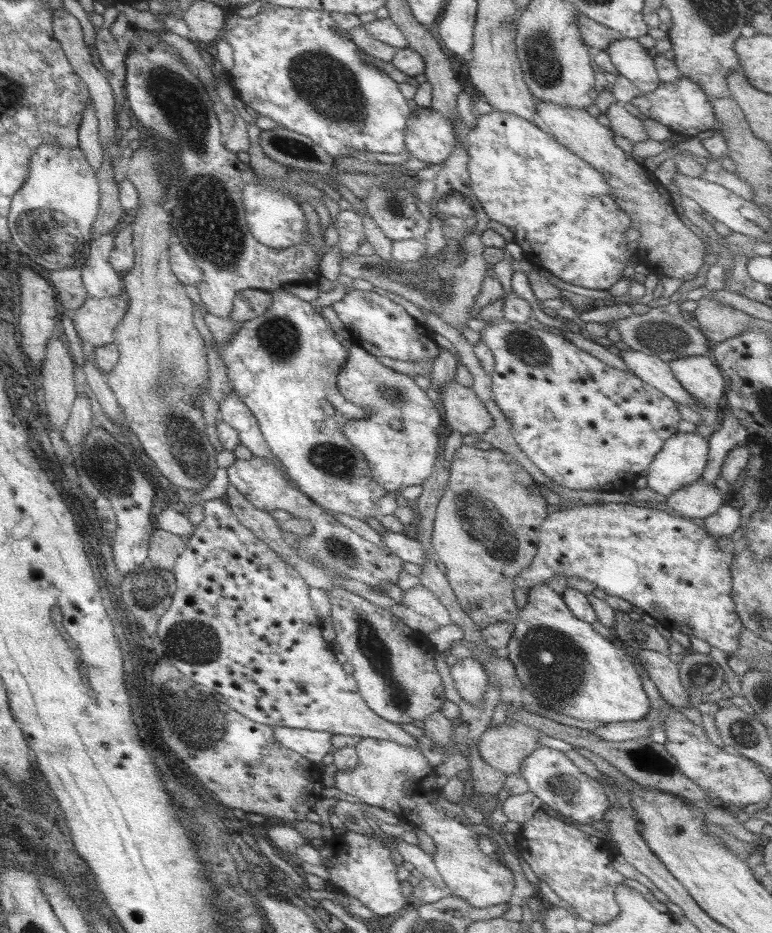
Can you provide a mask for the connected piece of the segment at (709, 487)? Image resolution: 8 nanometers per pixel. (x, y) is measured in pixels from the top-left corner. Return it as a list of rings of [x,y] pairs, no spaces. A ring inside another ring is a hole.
[[[698,479],[673,492],[665,504],[686,519],[704,520],[725,504],[725,497],[714,484],[706,484],[704,480]]]

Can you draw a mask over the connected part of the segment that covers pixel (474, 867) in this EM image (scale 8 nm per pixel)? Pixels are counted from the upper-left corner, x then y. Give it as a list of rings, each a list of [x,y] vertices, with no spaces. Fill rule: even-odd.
[[[363,738],[358,741],[355,750],[359,759],[357,766],[335,774],[334,786],[340,792],[358,798],[362,804],[390,810],[399,818],[399,822],[424,830],[434,840],[436,852],[432,855],[433,863],[450,895],[478,909],[510,901],[515,885],[512,871],[500,862],[495,853],[486,854],[479,847],[479,834],[443,813],[436,804],[438,797],[443,797],[461,805],[465,784],[462,777],[456,775],[449,778],[448,783],[441,787],[437,783],[434,767],[428,764],[421,752],[394,741]]]

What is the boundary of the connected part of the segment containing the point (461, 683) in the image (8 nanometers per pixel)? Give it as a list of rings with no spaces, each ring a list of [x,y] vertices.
[[[472,657],[454,662],[451,667],[452,680],[462,702],[482,706],[482,698],[488,688],[488,677],[484,666]]]

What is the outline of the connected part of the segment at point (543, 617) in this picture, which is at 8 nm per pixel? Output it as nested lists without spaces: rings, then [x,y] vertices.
[[[547,584],[532,586],[528,602],[512,623],[514,631],[504,654],[515,667],[526,693],[533,695],[542,708],[576,720],[602,724],[634,722],[642,720],[650,712],[650,700],[644,692],[632,654],[618,643],[612,643],[610,638],[596,633],[586,621],[578,620],[566,606],[562,595]]]

